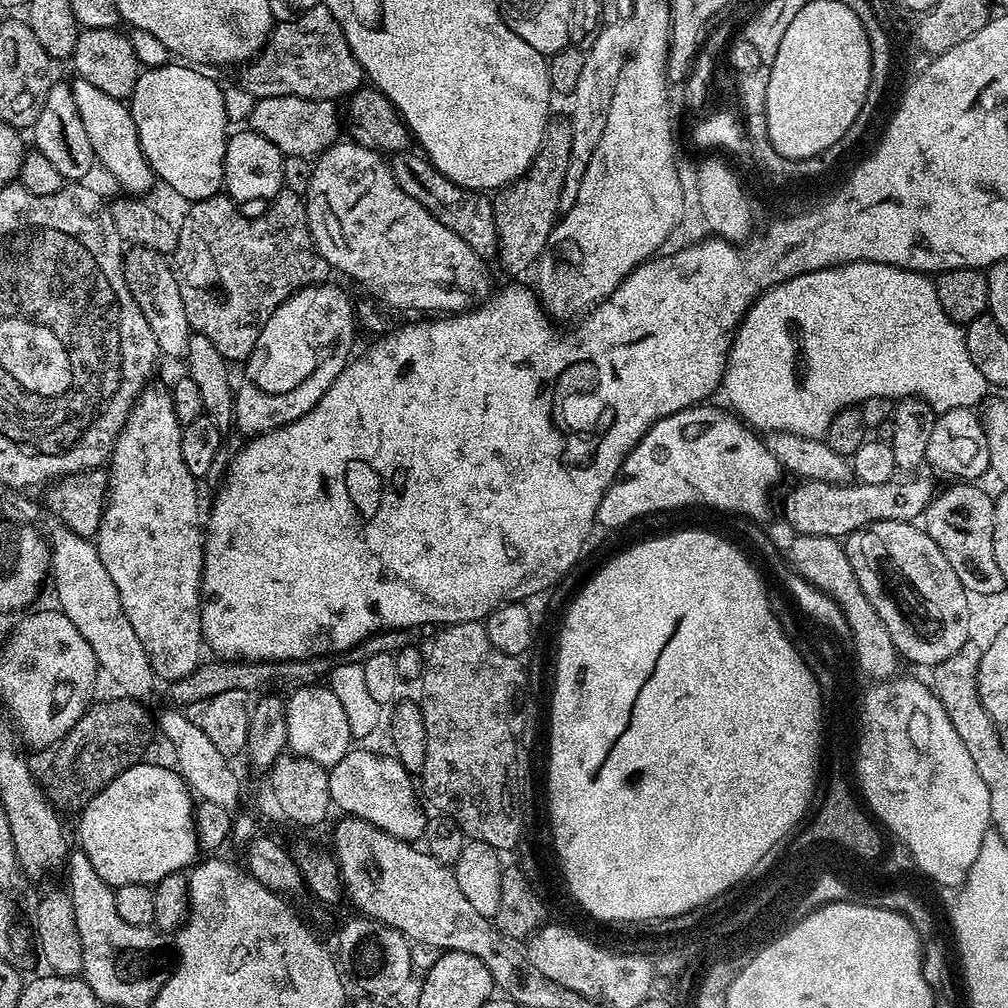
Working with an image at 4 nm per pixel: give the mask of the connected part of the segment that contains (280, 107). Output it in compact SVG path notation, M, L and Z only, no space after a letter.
M294 95L259 97L250 112L249 127L278 147L284 156L304 157L311 161L332 144L339 141L342 120L338 118L337 105L330 100L306 100Z

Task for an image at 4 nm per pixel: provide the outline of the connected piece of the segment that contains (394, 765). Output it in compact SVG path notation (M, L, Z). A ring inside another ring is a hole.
M358 747L349 749L340 762L331 765L330 796L333 807L341 813L362 818L404 842L419 841L425 832L427 813L423 812L414 792L413 775L393 755L382 756Z

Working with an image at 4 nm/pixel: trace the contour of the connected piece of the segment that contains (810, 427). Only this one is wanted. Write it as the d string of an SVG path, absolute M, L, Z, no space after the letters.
M859 260L853 264L842 264L835 268L823 268L795 276L781 284L773 284L767 292L757 296L755 302L748 307L748 313L744 315L732 338L732 349L728 352L728 369L724 372L722 392L728 395L727 407L757 433L785 431L787 434L814 439L827 437L830 422L842 409L859 406L870 398L885 396L887 400L896 402L903 397L921 397L936 414L939 414L955 408L975 409L983 405L989 395L987 392L990 392L990 386L970 358L964 328L955 324L946 314L946 310L942 310L942 302L938 302L938 290L931 275Z

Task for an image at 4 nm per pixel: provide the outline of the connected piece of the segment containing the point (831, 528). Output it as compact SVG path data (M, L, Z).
M894 478L881 484L831 484L801 479L784 496L784 516L793 528L791 531L801 536L847 538L875 520L919 521L933 495L934 487L928 480L908 480L903 484L900 478Z

